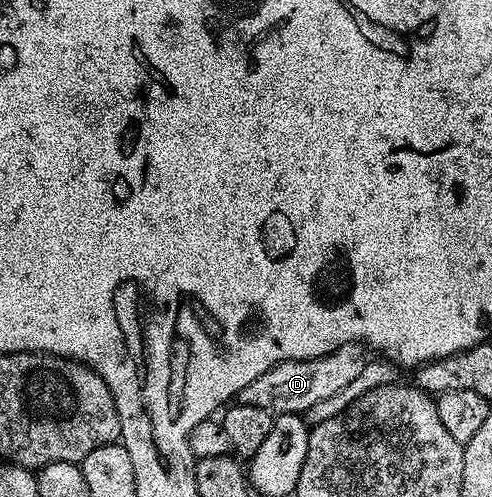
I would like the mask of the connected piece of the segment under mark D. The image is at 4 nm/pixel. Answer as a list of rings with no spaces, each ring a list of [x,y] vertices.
[[[348,344],[328,356],[309,360],[283,360],[278,366],[266,370],[266,374],[254,378],[250,386],[242,386],[238,400],[246,406],[258,406],[276,416],[285,416],[288,412],[305,414],[318,402],[323,402],[331,395],[337,394],[338,390],[345,389],[362,373],[365,361],[365,349],[358,344]]]

